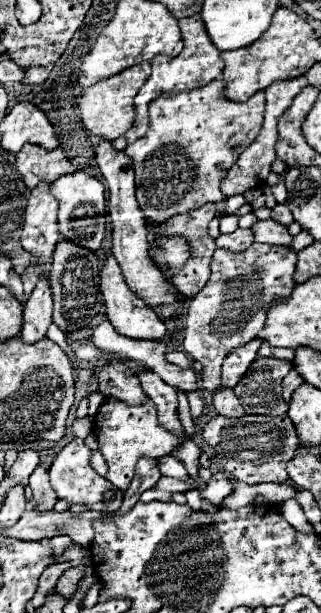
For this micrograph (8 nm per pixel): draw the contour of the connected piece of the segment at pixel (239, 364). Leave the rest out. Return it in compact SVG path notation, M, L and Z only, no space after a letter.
M255 338L225 358L223 362L223 386L225 388L235 388L241 376L249 370L249 364L253 364L253 360L257 358L259 346L261 346L261 340Z

